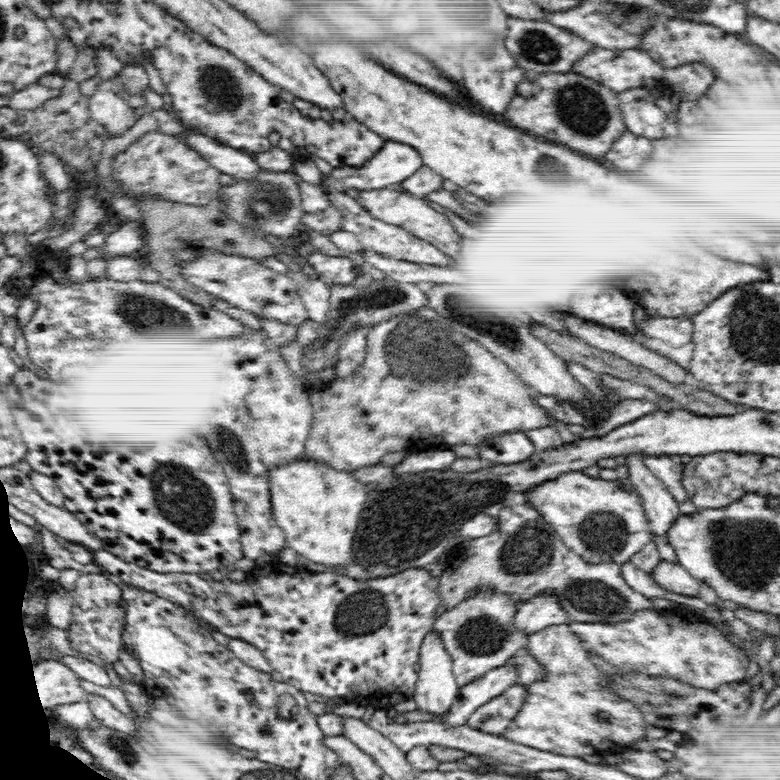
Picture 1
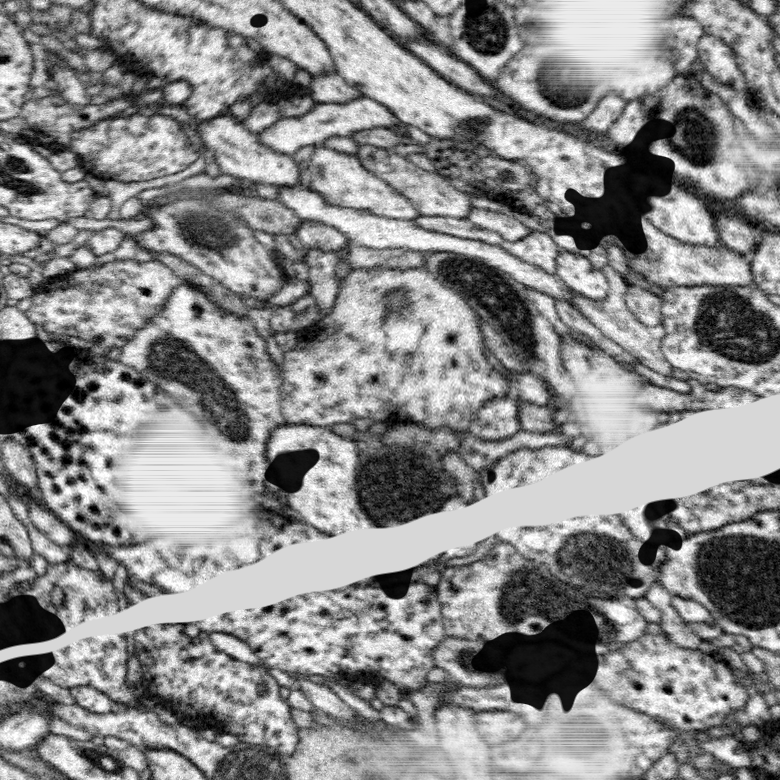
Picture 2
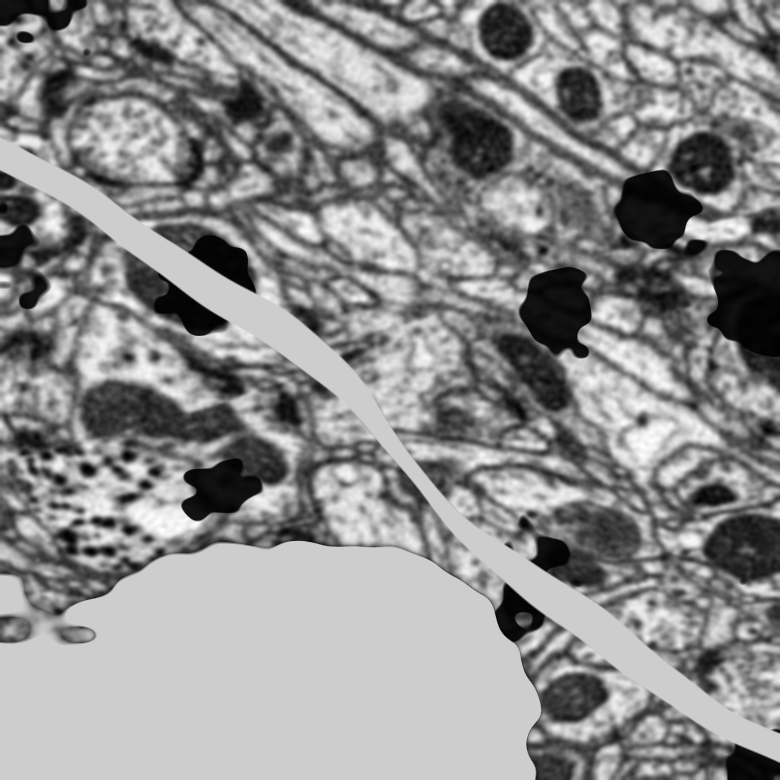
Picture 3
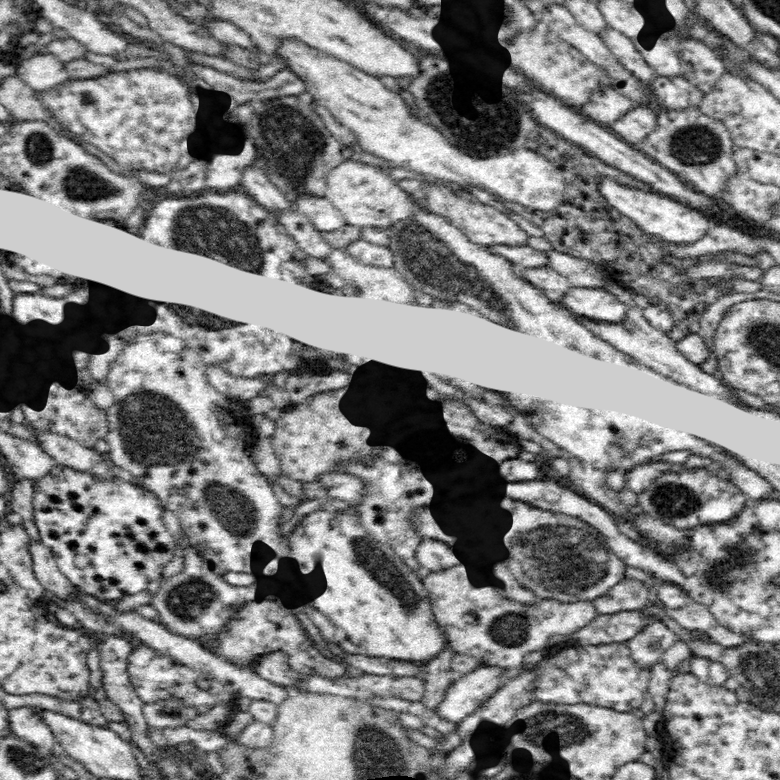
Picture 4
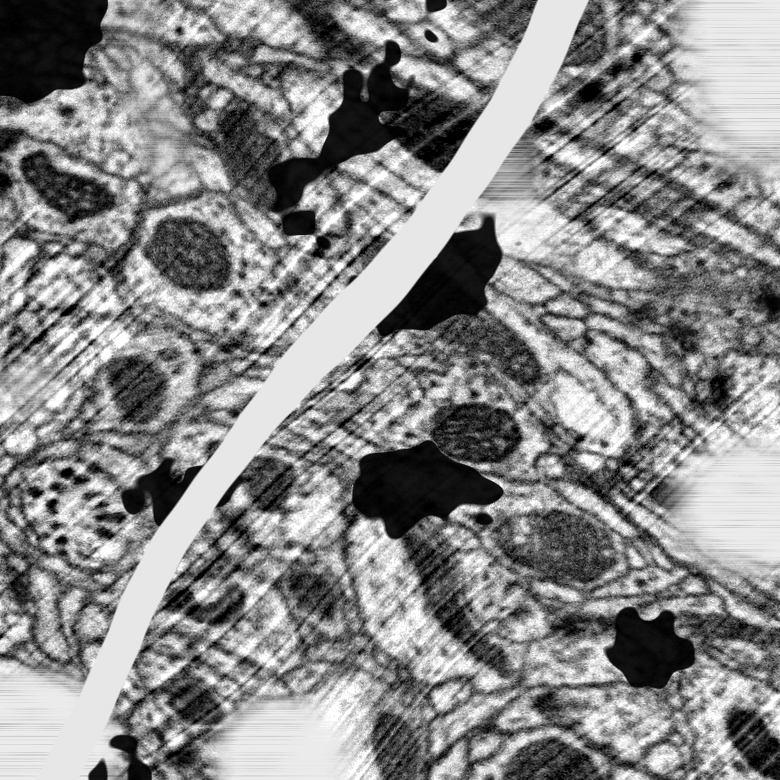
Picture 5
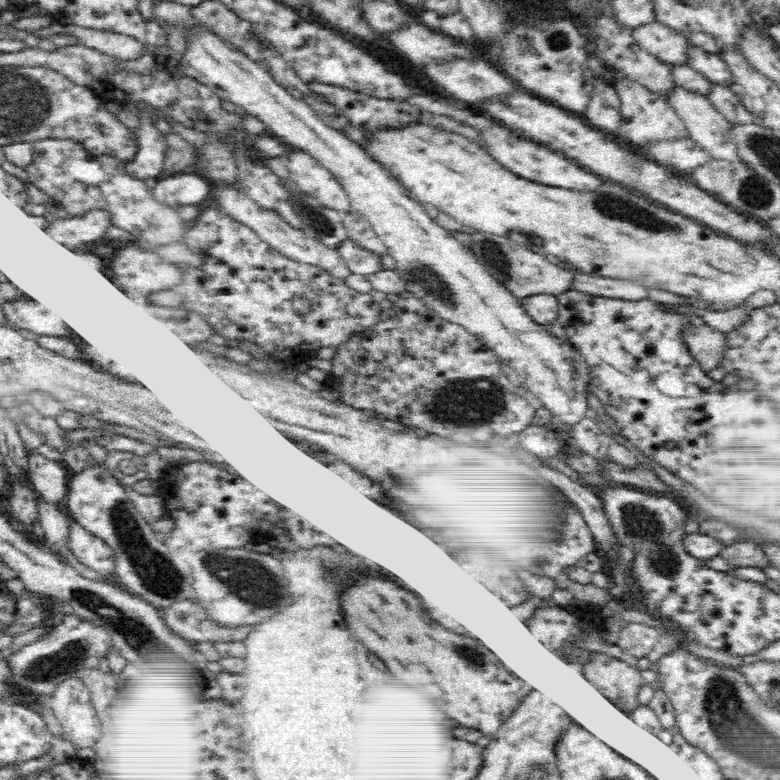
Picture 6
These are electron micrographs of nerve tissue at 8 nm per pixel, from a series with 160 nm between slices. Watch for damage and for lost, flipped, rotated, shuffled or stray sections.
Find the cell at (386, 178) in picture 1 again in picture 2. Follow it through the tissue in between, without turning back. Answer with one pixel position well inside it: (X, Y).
(287, 137)

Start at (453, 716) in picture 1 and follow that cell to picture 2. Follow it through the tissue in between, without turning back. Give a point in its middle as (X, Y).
(497, 728)

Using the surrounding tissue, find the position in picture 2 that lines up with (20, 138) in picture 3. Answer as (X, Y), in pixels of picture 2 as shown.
(14, 149)

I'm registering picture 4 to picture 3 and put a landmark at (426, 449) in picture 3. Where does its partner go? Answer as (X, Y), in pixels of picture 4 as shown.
(402, 496)

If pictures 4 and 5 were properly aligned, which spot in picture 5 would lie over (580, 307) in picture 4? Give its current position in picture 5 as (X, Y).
(594, 351)

